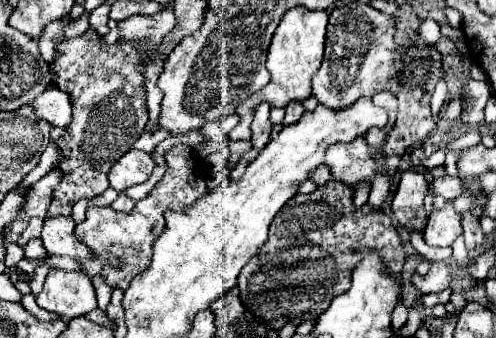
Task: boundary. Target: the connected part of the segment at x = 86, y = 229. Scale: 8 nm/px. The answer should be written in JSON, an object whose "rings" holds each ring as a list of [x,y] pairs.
{"rings":[[[184,144],[174,146],[166,154],[166,162],[168,162],[168,170],[164,178],[146,194],[146,198],[136,202],[132,214],[114,212],[110,206],[102,206],[102,208],[92,206],[86,210],[86,220],[76,226],[76,236],[96,252],[94,260],[82,262],[84,272],[88,276],[102,274],[112,288],[126,290],[130,284],[130,274],[140,274],[140,270],[146,270],[146,258],[152,256],[152,242],[160,236],[160,230],[164,228],[166,222],[164,212],[186,210],[200,196],[208,194],[206,182],[198,172],[192,150],[188,146]]]}

